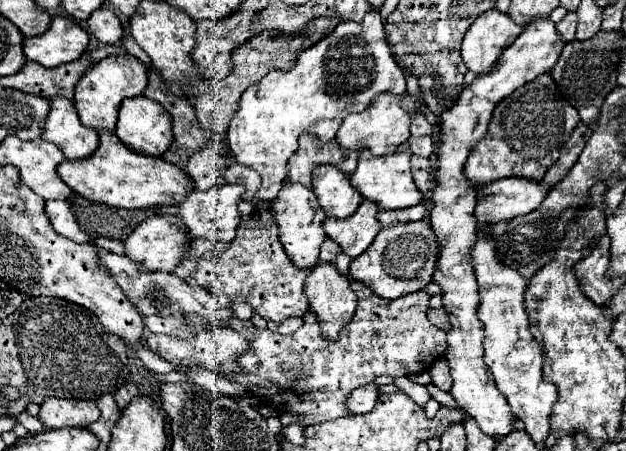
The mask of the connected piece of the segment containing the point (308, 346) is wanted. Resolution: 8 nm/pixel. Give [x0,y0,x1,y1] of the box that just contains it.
[224,281,448,427]

